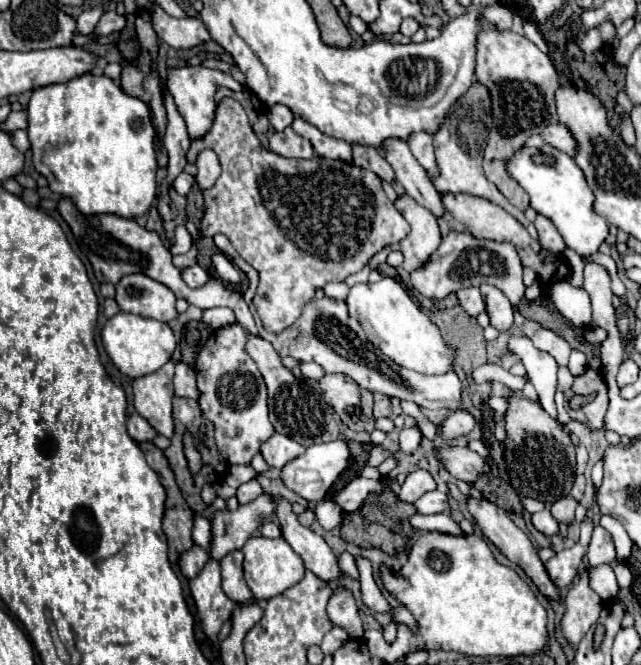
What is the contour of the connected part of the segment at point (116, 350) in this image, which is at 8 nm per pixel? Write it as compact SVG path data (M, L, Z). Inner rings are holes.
M119 312L113 318L109 318L105 328L101 330L101 340L103 340L107 354L115 362L115 366L131 378L141 378L141 376L157 372L163 364L171 360L171 354L177 348L177 340L169 324L141 318L141 316L127 314L127 312Z

